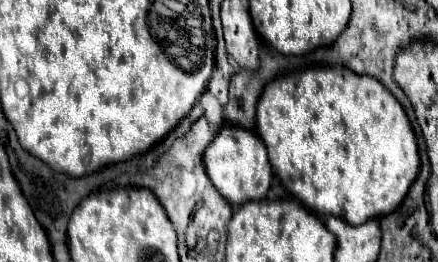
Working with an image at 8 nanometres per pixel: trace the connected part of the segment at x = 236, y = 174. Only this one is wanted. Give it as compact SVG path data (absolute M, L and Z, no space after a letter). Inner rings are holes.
M223 126L205 150L205 170L213 186L231 204L263 200L271 186L271 164L261 138L241 126Z

